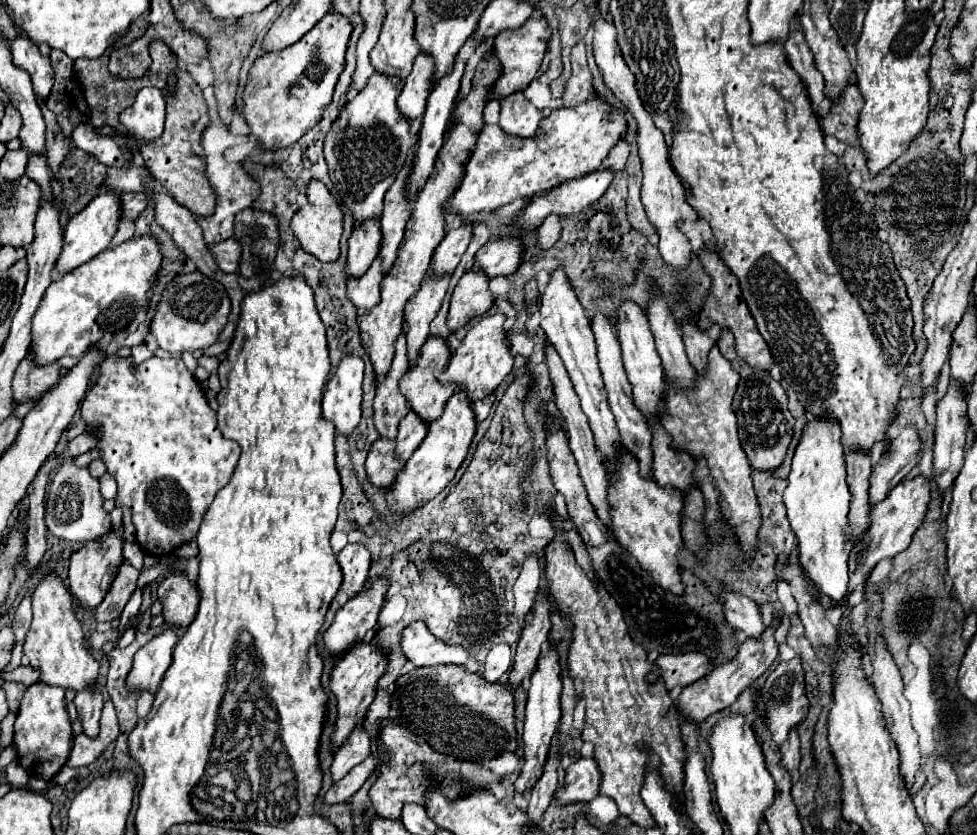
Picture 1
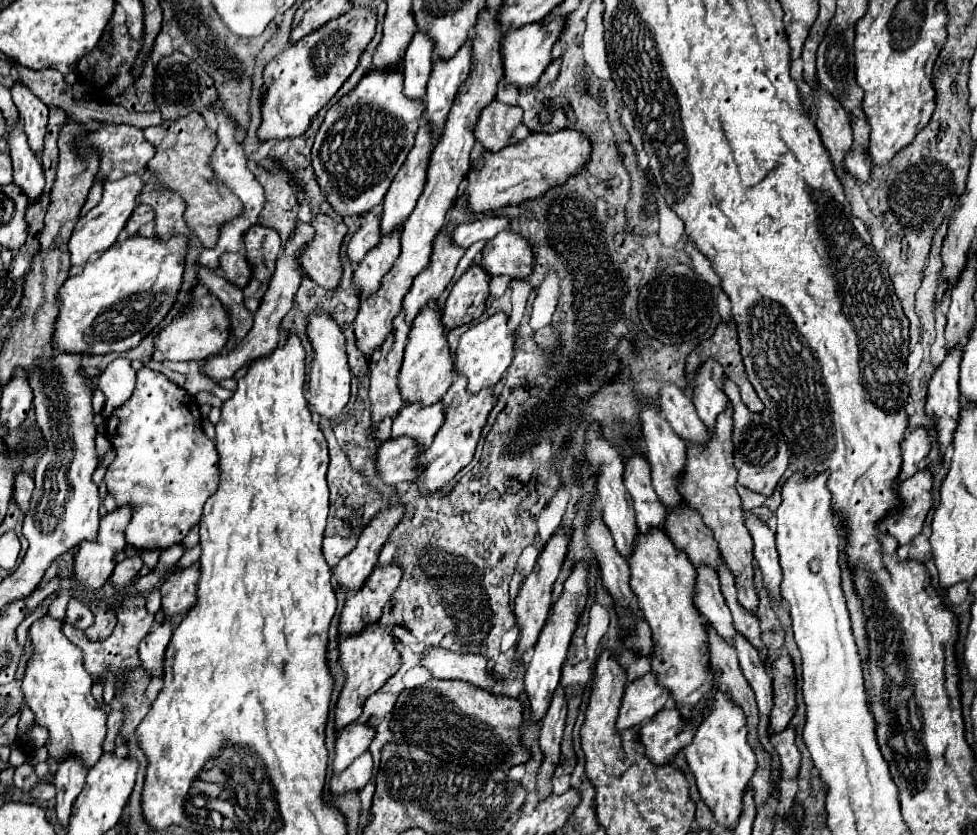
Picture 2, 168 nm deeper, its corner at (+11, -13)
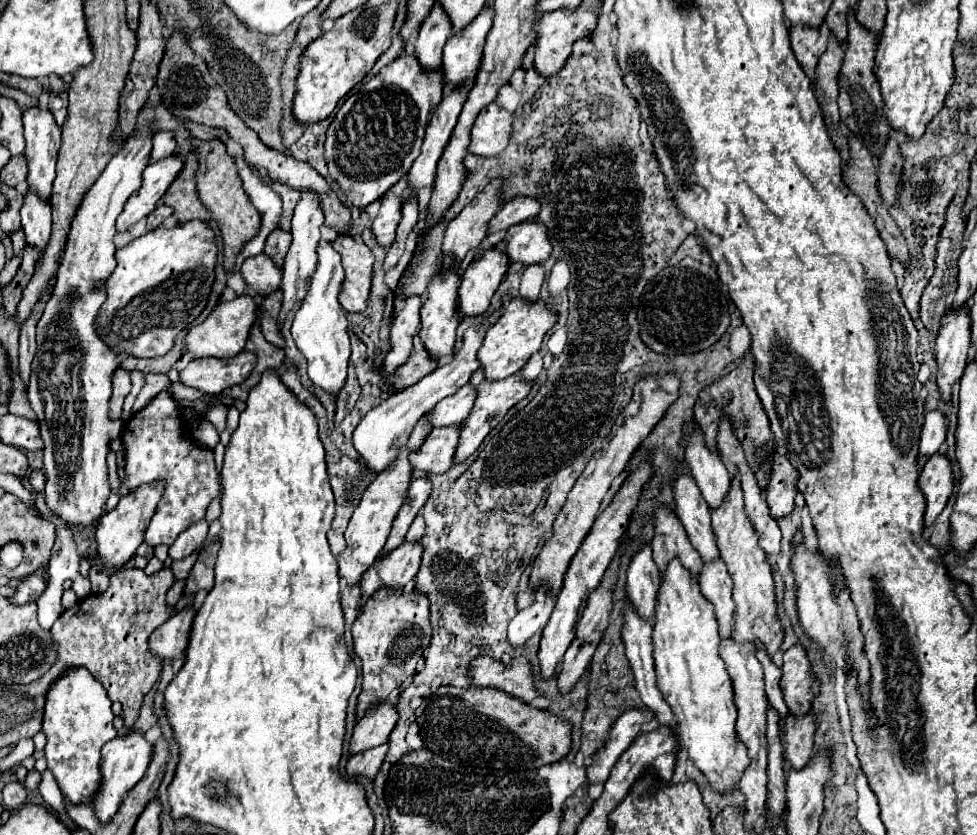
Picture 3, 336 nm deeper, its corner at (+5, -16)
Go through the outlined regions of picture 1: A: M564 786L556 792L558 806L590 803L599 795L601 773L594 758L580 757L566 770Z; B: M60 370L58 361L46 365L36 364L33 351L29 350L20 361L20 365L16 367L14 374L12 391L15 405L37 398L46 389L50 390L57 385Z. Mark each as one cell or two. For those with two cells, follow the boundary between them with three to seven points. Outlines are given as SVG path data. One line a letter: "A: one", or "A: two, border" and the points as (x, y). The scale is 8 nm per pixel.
A: one
B: one

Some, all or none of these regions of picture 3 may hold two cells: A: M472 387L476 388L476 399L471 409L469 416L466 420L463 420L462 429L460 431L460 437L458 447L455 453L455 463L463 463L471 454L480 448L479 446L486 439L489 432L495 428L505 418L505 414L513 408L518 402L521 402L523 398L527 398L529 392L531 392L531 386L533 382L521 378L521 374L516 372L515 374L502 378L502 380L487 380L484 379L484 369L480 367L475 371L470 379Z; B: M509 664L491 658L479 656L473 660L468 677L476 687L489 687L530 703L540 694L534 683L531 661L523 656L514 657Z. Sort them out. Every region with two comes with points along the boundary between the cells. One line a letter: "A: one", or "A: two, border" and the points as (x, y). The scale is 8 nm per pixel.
A: one
B: one

